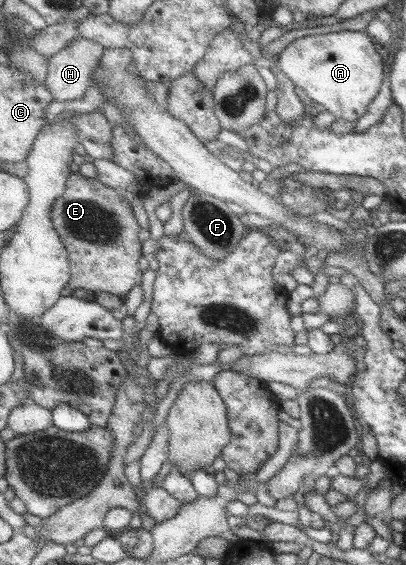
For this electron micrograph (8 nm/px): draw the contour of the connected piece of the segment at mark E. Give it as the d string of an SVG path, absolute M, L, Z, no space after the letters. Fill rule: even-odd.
M70 173L64 193L54 202L51 218L58 230L69 257L70 281L61 291L62 296L72 296L76 289L86 289L94 293L110 293L124 297L135 285L141 285L142 273L138 259L143 255L143 244L138 238L142 230L131 205L123 198L121 191L87 179L81 174Z

